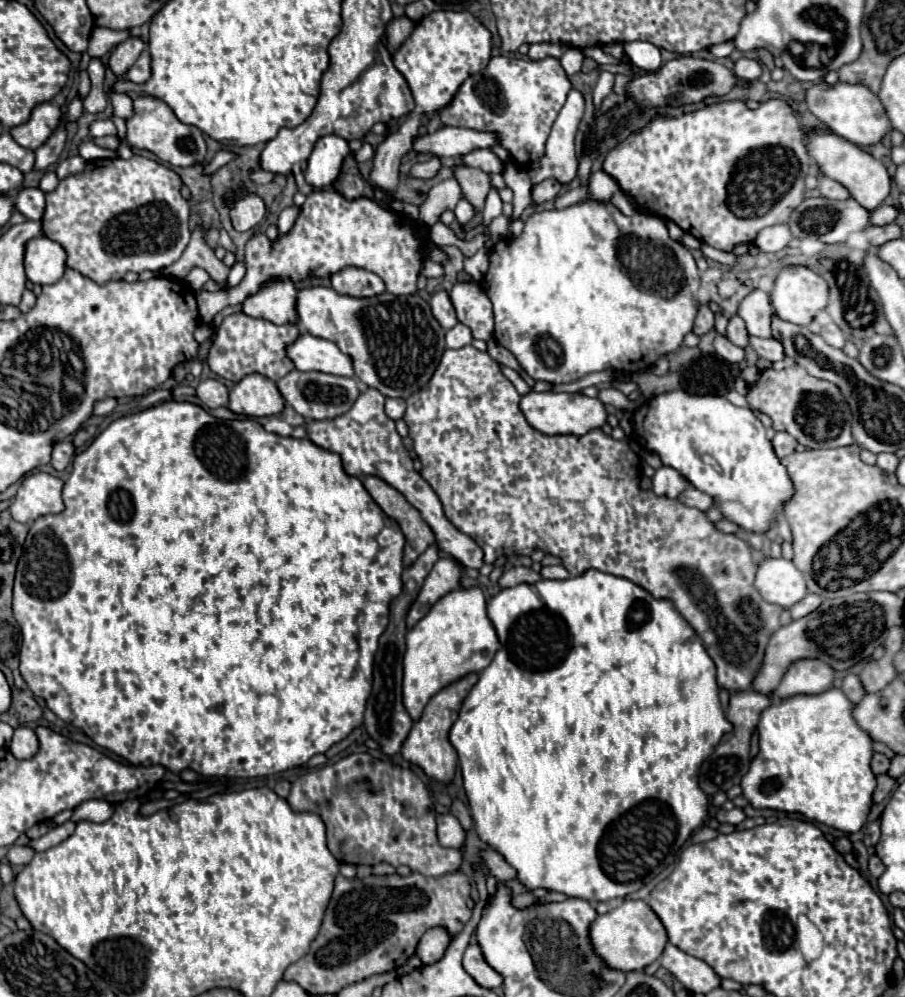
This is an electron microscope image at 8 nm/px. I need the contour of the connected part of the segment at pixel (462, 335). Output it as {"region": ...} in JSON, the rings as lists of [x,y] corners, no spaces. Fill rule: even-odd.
{"region":[[[458,323],[456,327],[452,327],[450,331],[446,331],[446,347],[448,349],[460,349],[464,345],[470,345],[472,343],[472,333],[466,325]]]}

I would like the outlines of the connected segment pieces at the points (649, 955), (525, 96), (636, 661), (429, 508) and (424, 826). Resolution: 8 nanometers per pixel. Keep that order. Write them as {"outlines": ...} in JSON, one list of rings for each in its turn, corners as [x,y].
{"outlines":[[[[628,899],[622,905],[614,907],[612,911],[598,915],[594,923],[590,923],[590,943],[594,943],[594,951],[598,957],[616,971],[640,971],[646,965],[654,963],[660,955],[664,945],[668,943],[668,935],[656,913],[648,907],[646,901]]],[[[496,55],[478,75],[470,75],[470,79],[458,87],[454,99],[442,107],[438,115],[444,125],[494,131],[494,135],[498,135],[498,143],[512,155],[510,159],[520,169],[530,169],[532,161],[544,155],[552,123],[558,117],[570,89],[572,85],[558,57],[524,61]]],[[[586,569],[582,575],[570,579],[540,579],[532,585],[520,583],[512,589],[502,589],[490,599],[488,617],[502,647],[492,663],[480,673],[478,683],[464,699],[460,717],[450,731],[450,743],[458,751],[463,785],[480,839],[504,855],[528,889],[544,887],[586,901],[622,899],[628,893],[638,891],[650,873],[656,877],[678,859],[678,853],[692,831],[704,823],[708,799],[698,787],[698,769],[712,755],[718,741],[732,731],[732,723],[726,719],[718,699],[716,667],[706,653],[702,639],[698,639],[698,633],[690,623],[678,615],[678,609],[670,599],[654,599],[646,589],[630,583],[630,579],[598,569]]],[[[368,387],[368,389],[364,389],[360,393],[360,397],[356,399],[354,407],[348,413],[344,413],[344,415],[340,415],[336,419],[308,421],[306,423],[308,439],[312,439],[316,445],[320,445],[320,447],[324,447],[324,449],[328,449],[332,453],[338,453],[342,457],[342,463],[344,463],[344,469],[346,469],[348,475],[354,475],[354,477],[376,475],[376,477],[384,479],[388,485],[392,485],[394,489],[398,489],[406,497],[406,501],[412,503],[420,511],[422,519],[430,525],[430,529],[434,531],[438,549],[450,553],[464,567],[480,569],[484,565],[482,549],[474,543],[474,539],[470,539],[468,535],[458,531],[446,519],[438,495],[422,479],[422,475],[414,469],[410,453],[402,445],[402,437],[398,435],[398,431],[394,427],[394,421],[390,417],[386,417],[384,401],[386,399],[384,399],[384,395],[380,391]]],[[[354,753],[338,763],[324,765],[310,773],[300,775],[290,789],[288,803],[294,811],[312,811],[322,817],[328,833],[328,849],[348,863],[368,863],[378,865],[382,861],[400,867],[408,865],[412,871],[418,871],[426,877],[440,877],[458,869],[462,857],[458,849],[446,849],[436,839],[436,811],[430,799],[426,785],[414,775],[406,781],[400,767],[394,767],[388,761],[378,761],[368,753]]]]}

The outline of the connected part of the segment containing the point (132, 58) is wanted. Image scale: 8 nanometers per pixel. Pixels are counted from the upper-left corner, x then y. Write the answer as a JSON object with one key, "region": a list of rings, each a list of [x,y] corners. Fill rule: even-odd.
{"region":[[[130,37],[122,45],[116,45],[108,57],[108,67],[114,75],[122,77],[138,59],[138,55],[144,51],[144,43],[138,37]]]}

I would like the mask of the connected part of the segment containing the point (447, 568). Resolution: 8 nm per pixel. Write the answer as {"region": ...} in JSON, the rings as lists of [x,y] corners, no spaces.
{"region":[[[438,559],[438,563],[428,573],[418,597],[414,599],[408,611],[408,617],[406,617],[408,629],[414,627],[440,597],[458,589],[458,585],[460,585],[460,571],[456,563],[452,559]]]}

